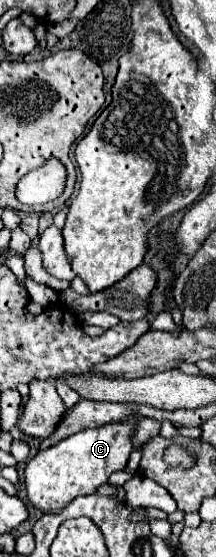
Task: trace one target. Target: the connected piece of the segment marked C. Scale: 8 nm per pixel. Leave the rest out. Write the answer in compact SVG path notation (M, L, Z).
M137 421L113 423L97 429L79 431L49 449L41 449L33 459L27 461L23 471L23 485L27 497L41 513L59 513L67 503L79 495L91 495L99 485L107 483L113 471L121 471L131 455L131 433Z

